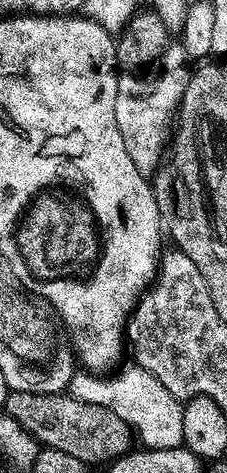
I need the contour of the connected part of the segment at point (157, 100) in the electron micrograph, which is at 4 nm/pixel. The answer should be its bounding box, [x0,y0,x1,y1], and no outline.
[115,41,191,173]

